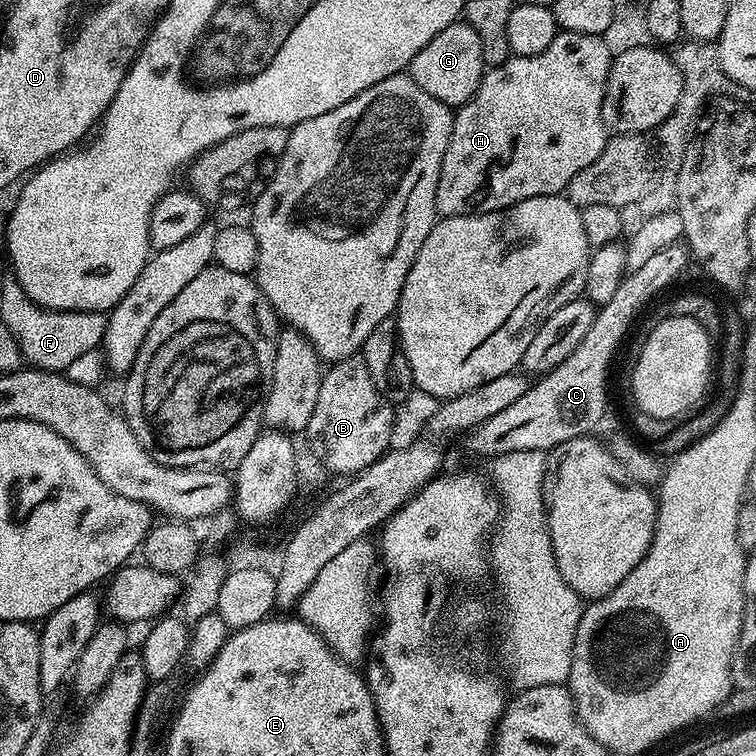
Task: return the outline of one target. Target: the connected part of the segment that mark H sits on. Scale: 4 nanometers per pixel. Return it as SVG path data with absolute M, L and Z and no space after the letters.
M560 30L557 31L554 42L550 42L550 46L546 46L546 50L542 50L542 54L512 56L506 62L502 62L502 66L488 68L485 71L478 90L454 112L450 142L446 146L446 154L442 158L438 190L436 191L436 210L441 217L477 216L483 212L502 212L506 208L513 208L515 204L526 198L559 196L567 189L570 178L574 178L574 174L578 174L578 170L590 166L590 162L594 162L594 158L598 158L598 154L602 154L606 142L610 139L609 130L602 122L602 98L614 55L613 49L608 49L606 41L604 36L574 34Z

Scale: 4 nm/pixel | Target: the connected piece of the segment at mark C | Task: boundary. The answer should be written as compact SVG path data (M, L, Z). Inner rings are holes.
M677 242L658 250L658 254L651 256L642 266L631 269L618 286L614 298L610 298L610 302L599 305L594 318L594 326L590 326L590 330L582 338L582 342L578 342L574 354L570 354L570 358L566 358L566 362L562 362L554 370L545 372L543 376L531 383L526 394L522 394L522 398L515 400L511 406L506 406L506 410L501 410L499 414L490 414L490 418L486 418L486 422L482 422L468 431L463 437L465 446L474 455L485 456L485 458L510 454L514 450L538 450L547 453L549 450L557 448L562 442L570 442L570 438L595 433L597 431L596 423L603 418L604 411L608 408L608 367L611 366L612 359L615 358L616 351L619 350L620 343L624 340L624 335L629 331L628 336L633 331L638 320L636 315L648 303L651 305L657 299L655 296L672 279L676 280L679 277L680 271L688 261L690 261L690 253L687 247L683 243Z

